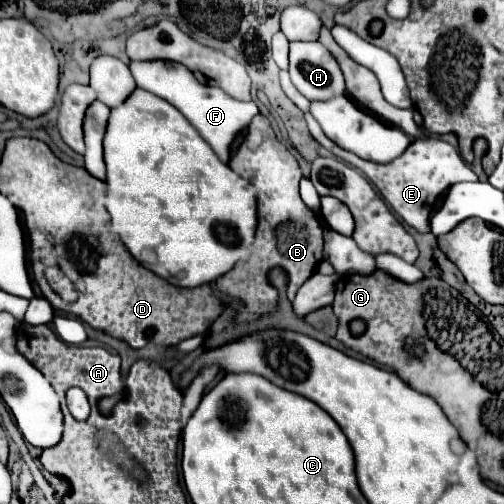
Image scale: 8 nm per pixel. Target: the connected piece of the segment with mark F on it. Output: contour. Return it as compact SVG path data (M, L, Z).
M147 60L147 62L131 62L129 70L139 88L173 104L197 128L197 132L203 136L203 140L215 150L219 160L225 164L229 162L229 144L235 138L235 134L241 128L245 128L253 116L259 114L257 104L253 100L241 102L241 100L225 94L217 86L201 84L193 76L193 72L189 68L185 68L183 64L169 62L169 60Z

